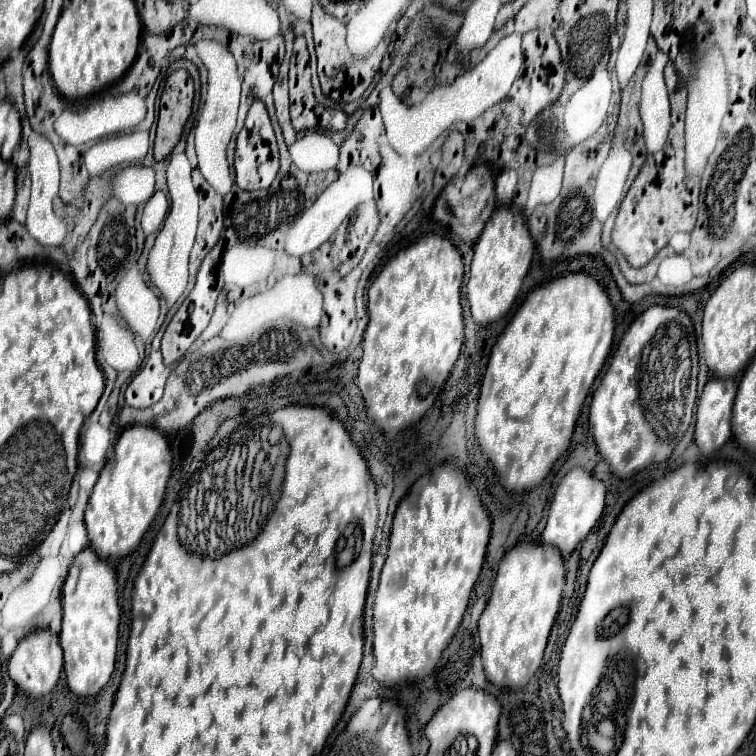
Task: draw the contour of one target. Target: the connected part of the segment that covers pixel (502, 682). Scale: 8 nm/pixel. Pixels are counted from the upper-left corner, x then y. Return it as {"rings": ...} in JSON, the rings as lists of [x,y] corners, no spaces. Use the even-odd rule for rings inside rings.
{"rings":[[[520,543],[510,549],[498,565],[490,601],[480,615],[480,655],[484,675],[490,683],[508,689],[526,687],[538,671],[550,629],[560,611],[562,587],[566,581],[564,559],[550,545]]]}

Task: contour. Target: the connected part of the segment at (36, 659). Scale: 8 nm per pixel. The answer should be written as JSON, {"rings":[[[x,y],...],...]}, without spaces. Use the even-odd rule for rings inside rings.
{"rings":[[[38,629],[34,633],[30,633],[28,637],[24,637],[14,655],[10,657],[8,663],[8,673],[12,677],[12,681],[30,697],[34,699],[42,699],[46,695],[50,695],[54,691],[54,687],[58,685],[60,673],[62,673],[64,661],[62,661],[62,647],[58,643],[58,635],[50,633],[48,629]]]}

